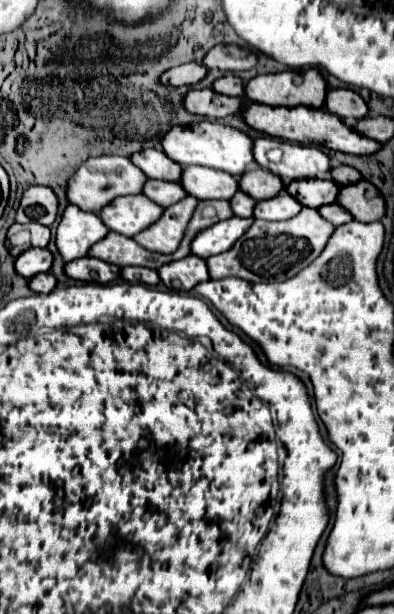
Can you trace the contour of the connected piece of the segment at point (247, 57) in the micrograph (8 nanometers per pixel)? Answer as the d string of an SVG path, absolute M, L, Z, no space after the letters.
M216 45L204 55L204 59L200 63L208 69L242 71L242 69L252 69L256 65L256 55L252 51L248 51L246 47Z

